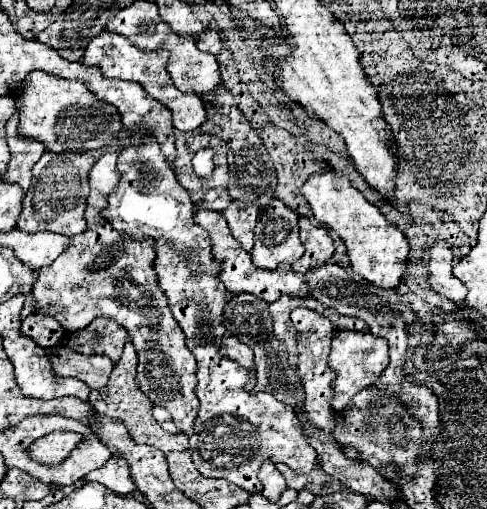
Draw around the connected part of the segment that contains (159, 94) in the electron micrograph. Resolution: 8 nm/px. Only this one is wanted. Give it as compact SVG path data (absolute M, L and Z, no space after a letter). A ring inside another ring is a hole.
M104 31L100 33L98 37L94 37L88 47L86 47L86 53L84 53L84 59L82 59L84 65L96 65L100 67L102 75L104 77L112 77L112 79L126 79L126 81L136 81L140 83L146 93L160 101L174 117L174 129L178 131L194 131L198 129L204 121L206 121L206 107L202 103L202 99L198 95L184 95L180 93L168 71L166 71L166 63L168 63L168 53L166 51L140 51L136 49L132 43L128 43L128 39L124 39L122 35L116 35L116 33L110 33L110 31Z

